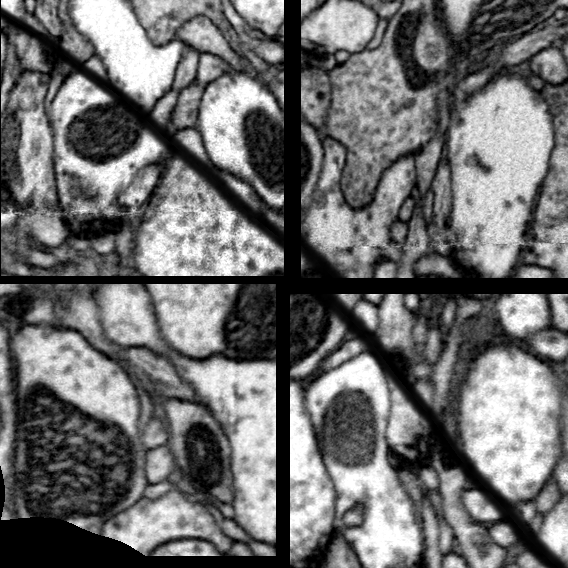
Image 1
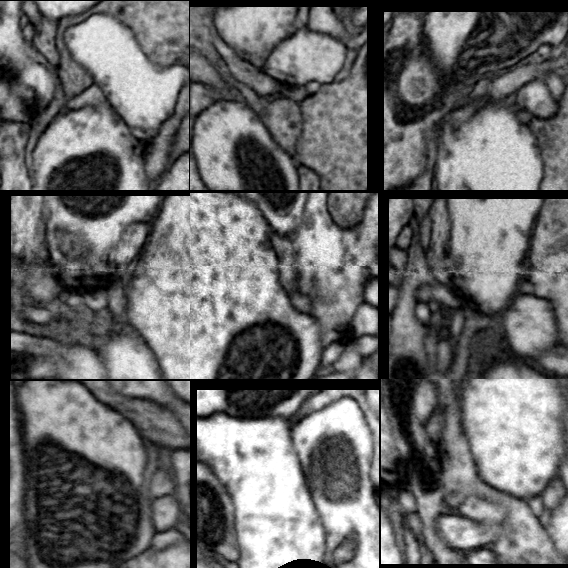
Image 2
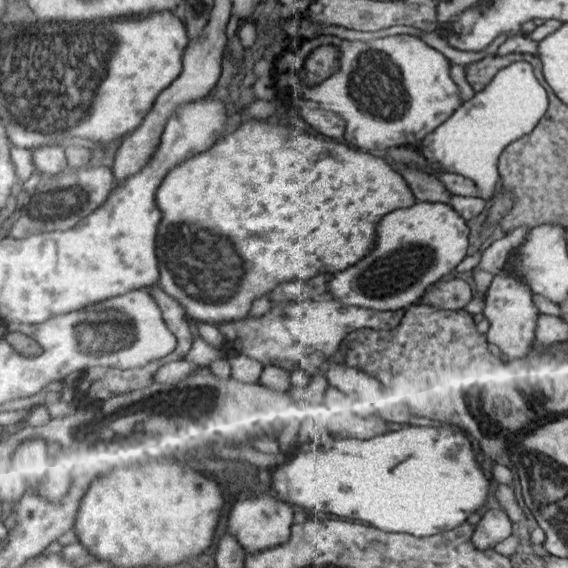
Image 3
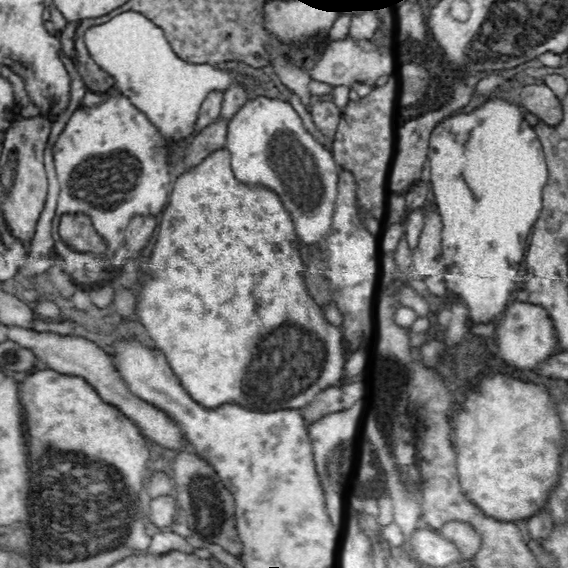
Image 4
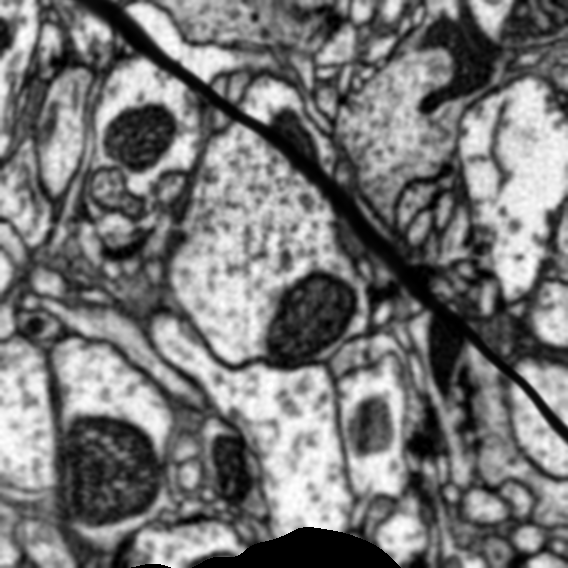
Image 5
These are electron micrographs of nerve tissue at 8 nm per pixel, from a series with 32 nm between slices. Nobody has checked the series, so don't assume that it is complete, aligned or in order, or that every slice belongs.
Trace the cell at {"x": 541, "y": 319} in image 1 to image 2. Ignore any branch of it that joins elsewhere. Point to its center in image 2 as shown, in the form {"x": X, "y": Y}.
{"x": 531, "y": 326}

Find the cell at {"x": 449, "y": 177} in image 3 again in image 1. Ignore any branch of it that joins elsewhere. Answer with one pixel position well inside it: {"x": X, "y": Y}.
{"x": 186, "y": 73}

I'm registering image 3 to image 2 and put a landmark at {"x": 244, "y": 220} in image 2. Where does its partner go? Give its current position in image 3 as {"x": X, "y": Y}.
{"x": 344, "y": 245}

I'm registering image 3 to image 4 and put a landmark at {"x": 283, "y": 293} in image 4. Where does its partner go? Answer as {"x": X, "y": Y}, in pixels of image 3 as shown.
{"x": 275, "y": 261}

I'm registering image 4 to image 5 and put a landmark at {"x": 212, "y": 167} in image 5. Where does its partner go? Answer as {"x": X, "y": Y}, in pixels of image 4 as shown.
{"x": 181, "y": 207}

